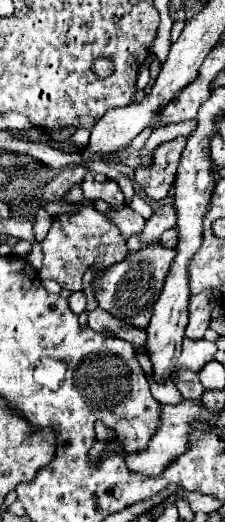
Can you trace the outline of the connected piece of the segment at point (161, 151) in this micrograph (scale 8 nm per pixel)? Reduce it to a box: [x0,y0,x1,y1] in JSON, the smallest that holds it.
[136,138,186,200]

